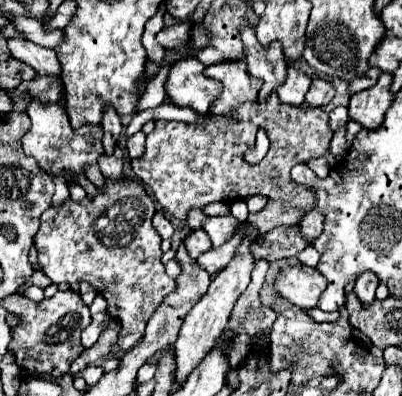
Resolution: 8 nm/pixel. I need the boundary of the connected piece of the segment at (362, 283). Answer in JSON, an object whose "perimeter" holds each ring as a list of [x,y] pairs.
{"perimeter":[[[369,271],[363,273],[363,275],[357,279],[357,283],[355,283],[355,295],[357,295],[357,299],[361,299],[361,303],[363,303],[365,307],[375,301],[375,289],[377,289],[377,285],[379,285],[377,275],[373,275],[373,273],[369,273]]]}

